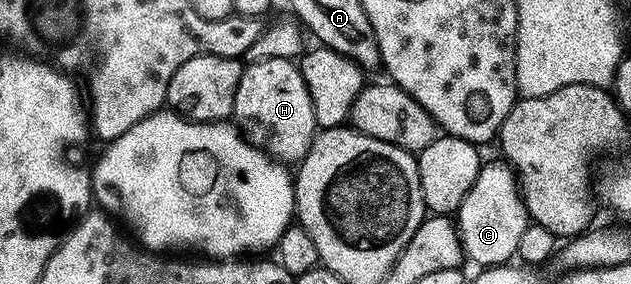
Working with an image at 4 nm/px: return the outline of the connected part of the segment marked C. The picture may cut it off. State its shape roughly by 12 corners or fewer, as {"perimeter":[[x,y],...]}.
{"perimeter":[[487,161],[456,211],[462,253],[509,263],[528,224],[517,177]]}

